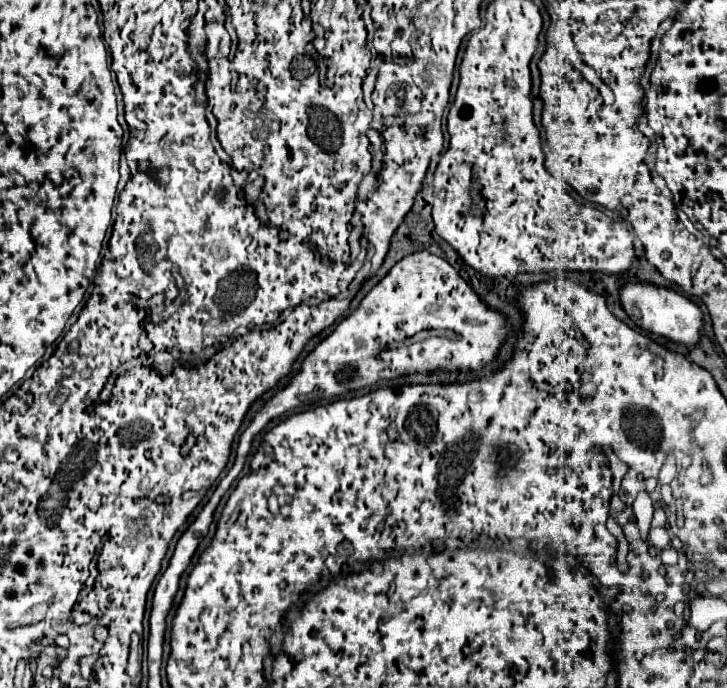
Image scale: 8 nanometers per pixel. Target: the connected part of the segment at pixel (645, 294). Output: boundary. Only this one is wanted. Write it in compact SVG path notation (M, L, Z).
M629 282L621 290L621 304L629 318L643 330L655 336L663 336L671 342L683 344L685 348L693 348L701 340L703 330L703 312L697 304L683 298L679 292L671 288L659 288L647 282Z

